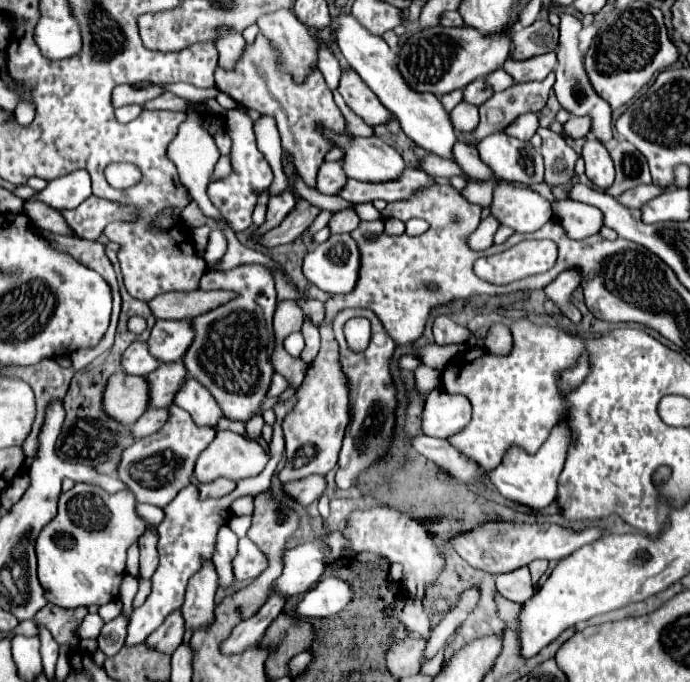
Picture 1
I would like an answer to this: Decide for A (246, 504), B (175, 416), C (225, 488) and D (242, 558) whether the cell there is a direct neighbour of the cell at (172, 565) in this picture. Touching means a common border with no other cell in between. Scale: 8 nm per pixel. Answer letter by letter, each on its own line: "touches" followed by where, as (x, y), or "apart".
A: touches (230, 504)
B: touches (176, 495)
C: touches (208, 497)
D: apart

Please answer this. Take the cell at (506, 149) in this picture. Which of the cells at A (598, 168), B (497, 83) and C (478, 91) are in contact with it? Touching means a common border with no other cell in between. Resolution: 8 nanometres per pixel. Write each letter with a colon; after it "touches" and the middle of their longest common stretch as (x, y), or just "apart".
A: apart
B: apart
C: apart

